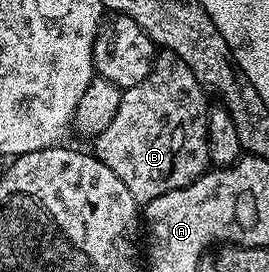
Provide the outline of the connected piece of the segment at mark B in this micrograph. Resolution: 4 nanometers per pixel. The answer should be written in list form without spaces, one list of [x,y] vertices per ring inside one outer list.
[[[159,52],[146,78],[136,87],[121,90],[121,94],[112,123],[93,138],[92,152],[116,171],[135,201],[147,203],[165,192],[188,187],[207,172],[208,115],[212,105],[184,59]]]

